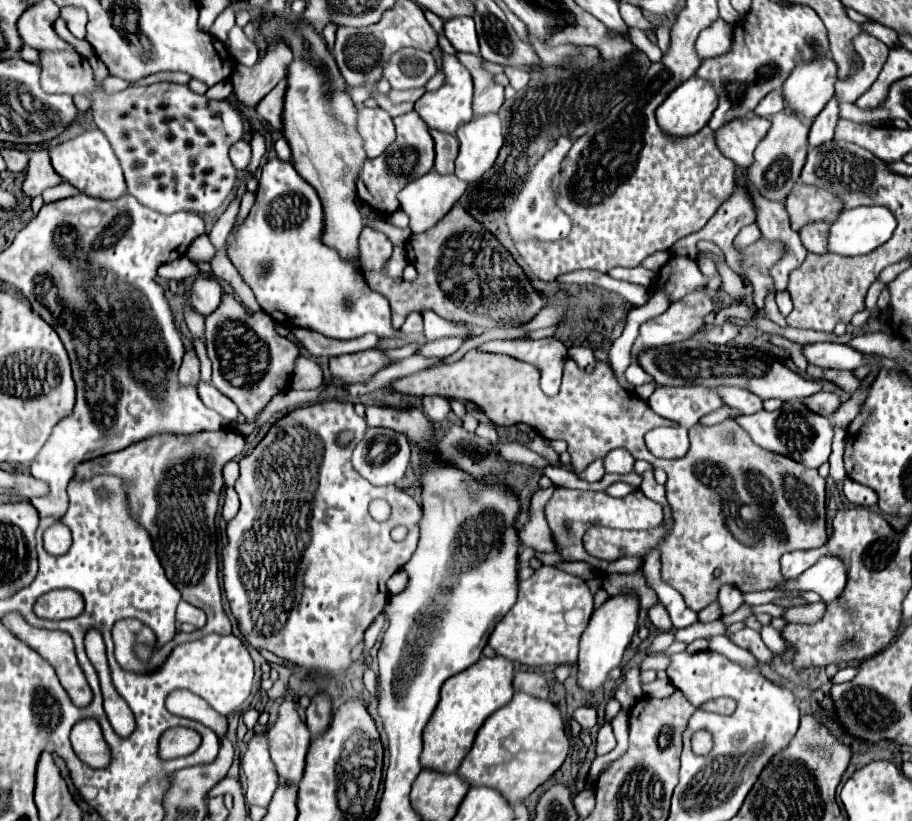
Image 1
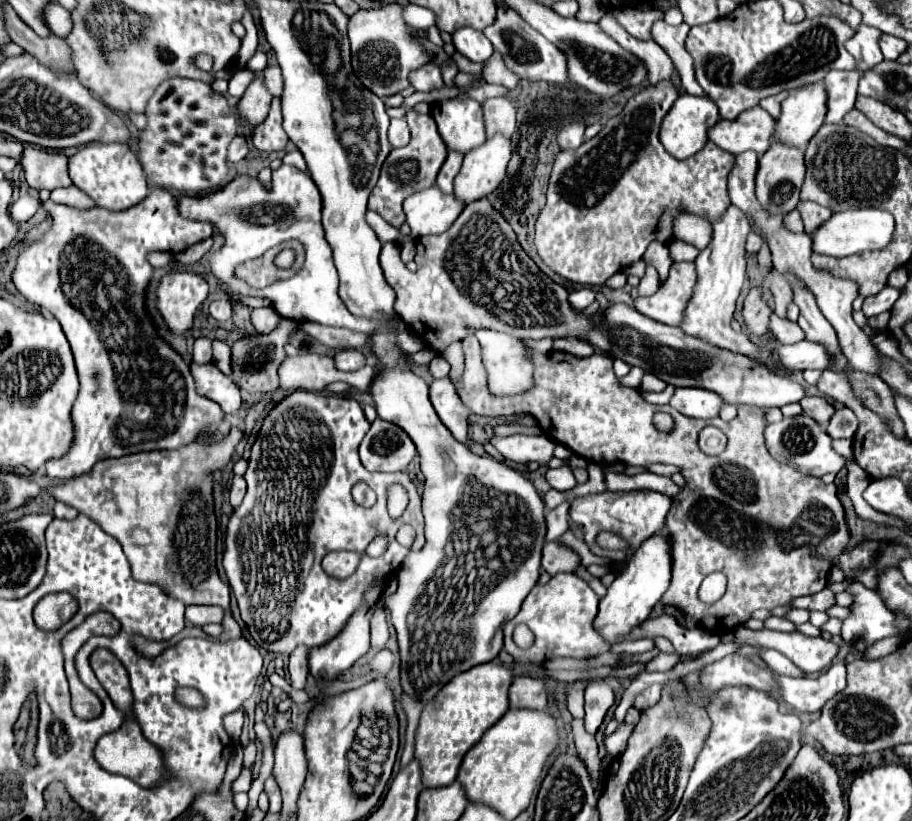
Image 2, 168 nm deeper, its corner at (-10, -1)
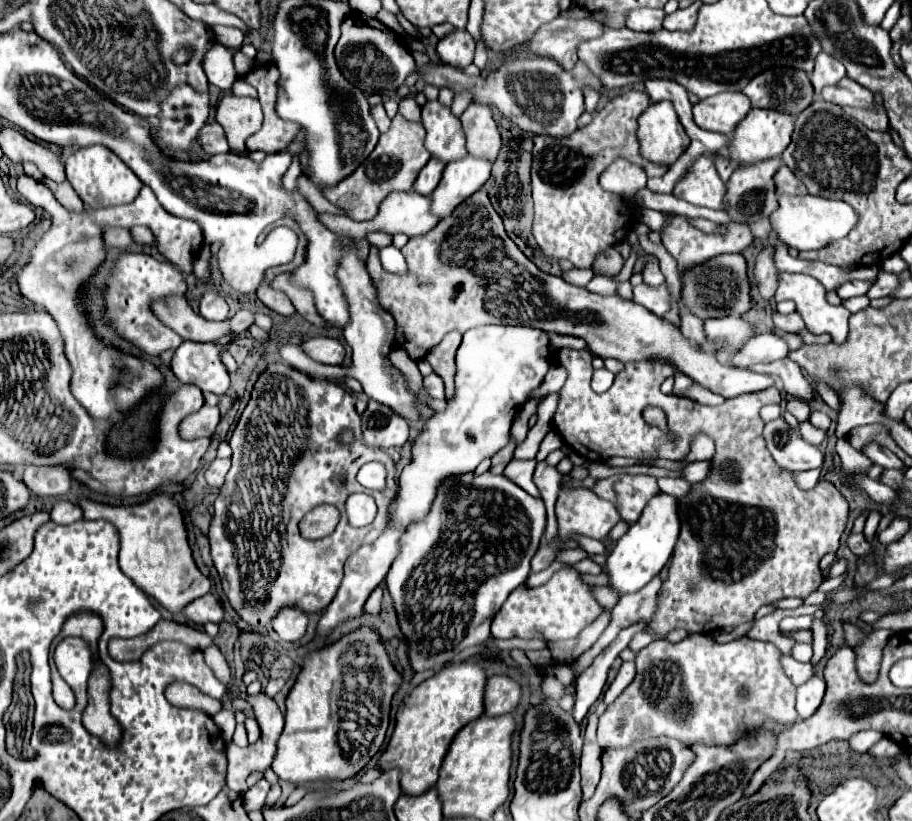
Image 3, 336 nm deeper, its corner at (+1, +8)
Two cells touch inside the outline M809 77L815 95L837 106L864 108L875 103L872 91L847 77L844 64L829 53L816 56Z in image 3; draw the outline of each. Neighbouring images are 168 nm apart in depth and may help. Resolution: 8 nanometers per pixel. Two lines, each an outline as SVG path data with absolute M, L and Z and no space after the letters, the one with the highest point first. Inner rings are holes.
M820 53L815 58L813 72L809 74L815 95L821 94L824 87L838 84L842 78L847 77L847 70L841 61L829 53Z
M850 77L842 78L838 84L824 87L818 96L841 107L864 108L875 103L872 91Z

